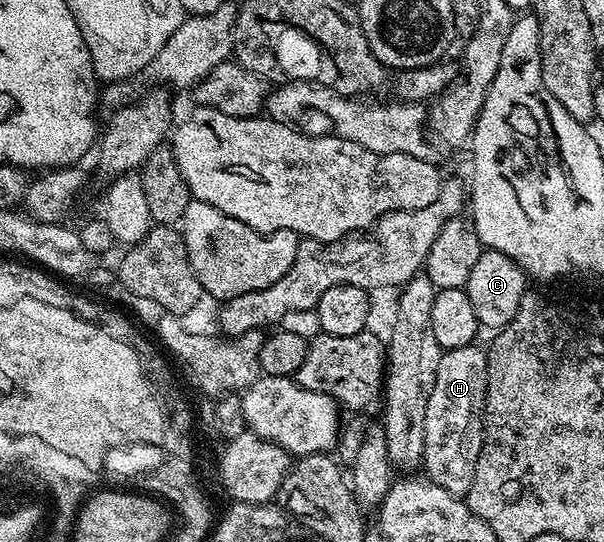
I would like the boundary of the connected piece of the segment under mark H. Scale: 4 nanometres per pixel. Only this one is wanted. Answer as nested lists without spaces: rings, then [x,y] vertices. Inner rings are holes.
[[[472,344],[442,352],[439,371],[435,371],[435,387],[431,387],[431,399],[427,399],[423,473],[428,480],[460,498],[468,494],[471,479],[475,479],[475,463],[483,440],[487,359],[486,350],[477,348]]]

